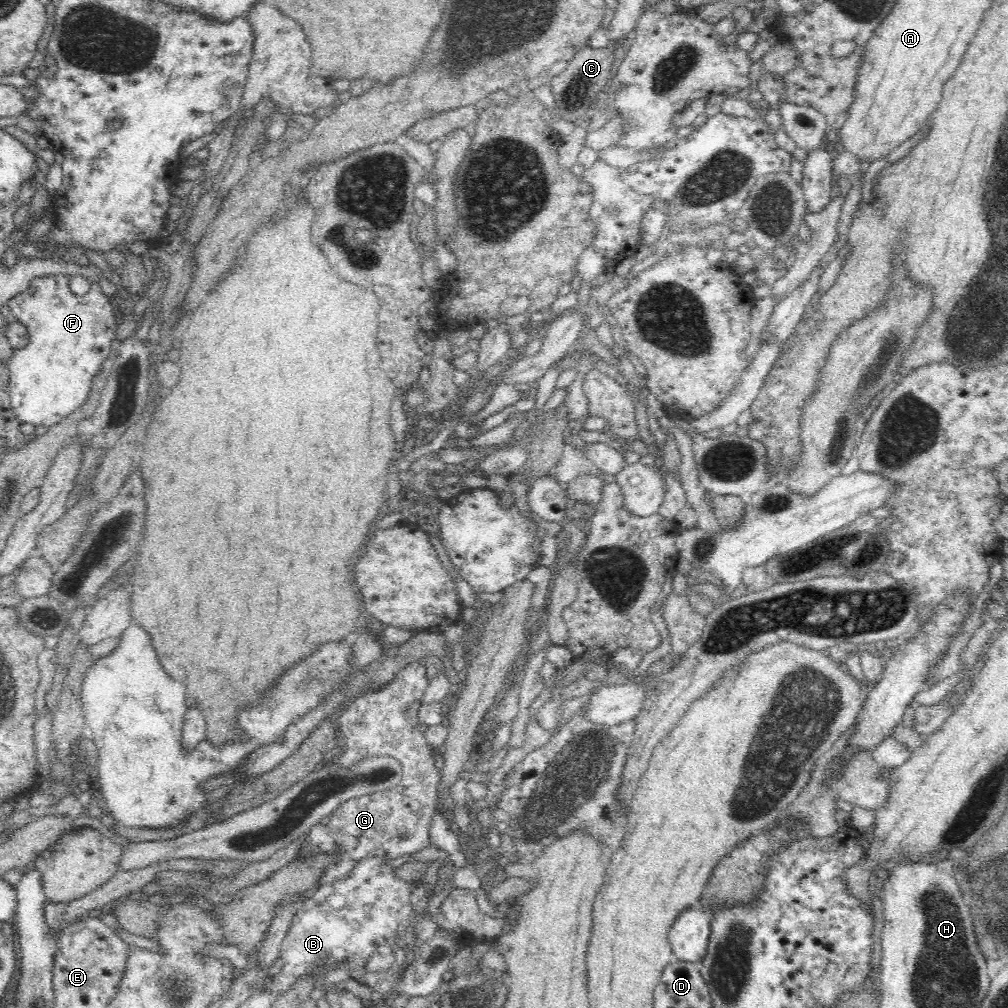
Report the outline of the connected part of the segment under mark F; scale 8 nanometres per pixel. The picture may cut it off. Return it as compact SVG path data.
M68 274L36 277L24 292L11 298L7 304L13 319L24 325L28 331L28 344L24 348L15 349L6 364L9 370L11 413L21 424L54 426L79 409L90 396L93 378L102 371L102 364L110 356L109 347L116 338L119 325L116 311L97 282L91 283L85 295L74 294L70 289Z

